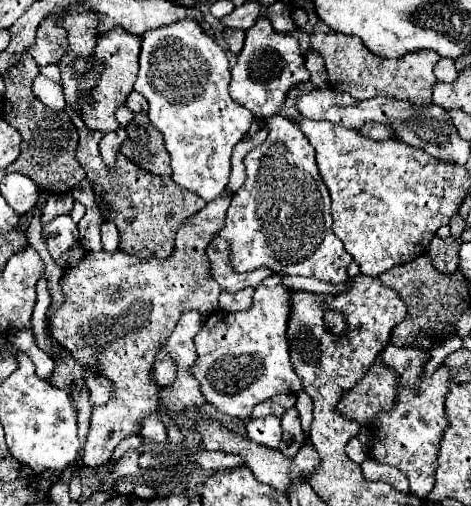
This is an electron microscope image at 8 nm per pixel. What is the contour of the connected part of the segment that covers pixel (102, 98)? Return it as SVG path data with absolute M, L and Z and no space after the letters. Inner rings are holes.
M115 26L113 30L109 30L99 38L97 58L105 62L105 70L101 74L99 86L95 86L95 106L91 106L87 114L83 114L83 118L87 118L87 126L91 126L93 130L103 130L107 134L119 128L119 122L115 120L115 106L123 104L129 92L133 90L133 82L139 70L139 62L137 62L139 50L141 50L141 36L123 30L123 26Z

